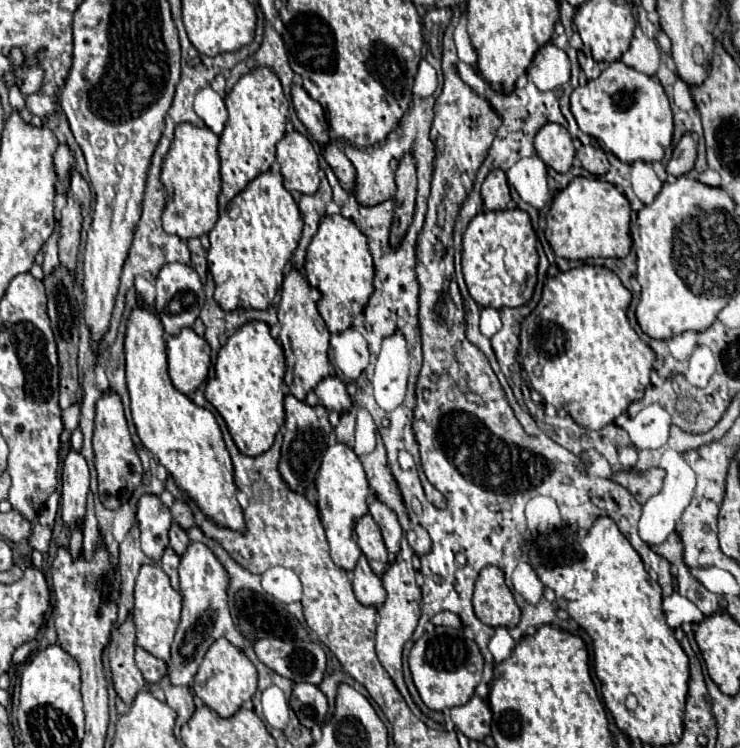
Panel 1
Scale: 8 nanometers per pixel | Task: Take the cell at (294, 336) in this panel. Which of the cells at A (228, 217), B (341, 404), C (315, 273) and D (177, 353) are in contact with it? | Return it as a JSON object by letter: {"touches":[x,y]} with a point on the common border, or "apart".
{"A":{"touches":[281,284]},"B":{"touches":[321,379]},"C":{"touches":[317,301]},"D":"apart"}

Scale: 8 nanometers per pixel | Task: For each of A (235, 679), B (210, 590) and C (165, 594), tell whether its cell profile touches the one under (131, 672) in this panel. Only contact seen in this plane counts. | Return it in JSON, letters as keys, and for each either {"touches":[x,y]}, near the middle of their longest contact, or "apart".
{"A":"apart","B":"apart","C":{"touches":[135,627]}}

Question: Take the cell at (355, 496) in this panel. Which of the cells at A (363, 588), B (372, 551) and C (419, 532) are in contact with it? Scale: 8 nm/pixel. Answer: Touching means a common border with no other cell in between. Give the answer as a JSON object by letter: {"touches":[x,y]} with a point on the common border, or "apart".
{"A":{"touches":[355,563]},"B":{"touches":[356,534]},"C":"apart"}

